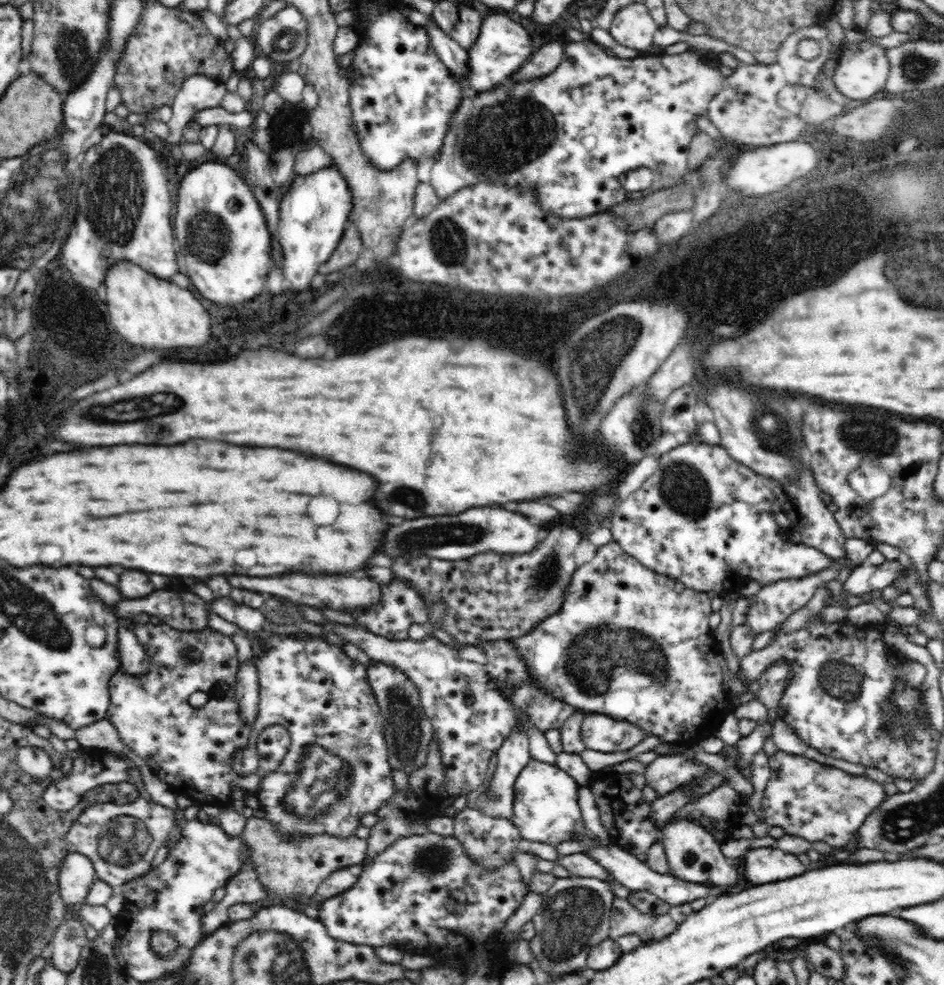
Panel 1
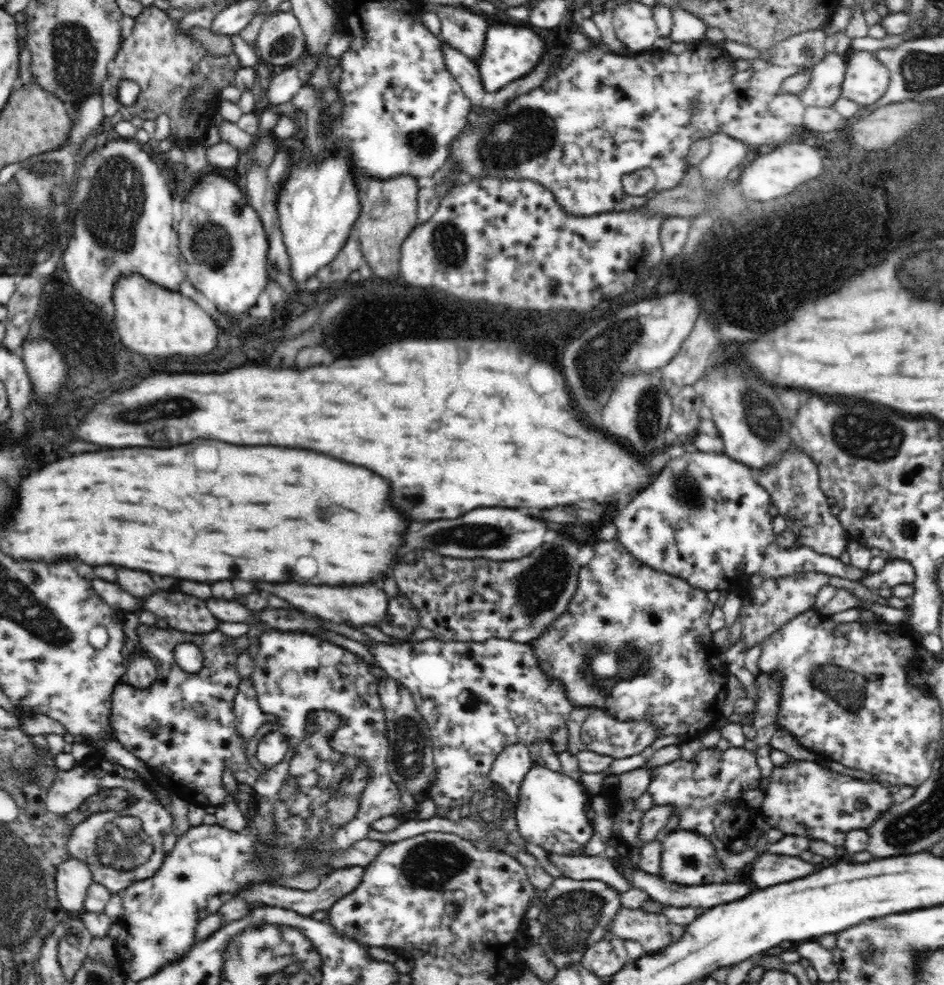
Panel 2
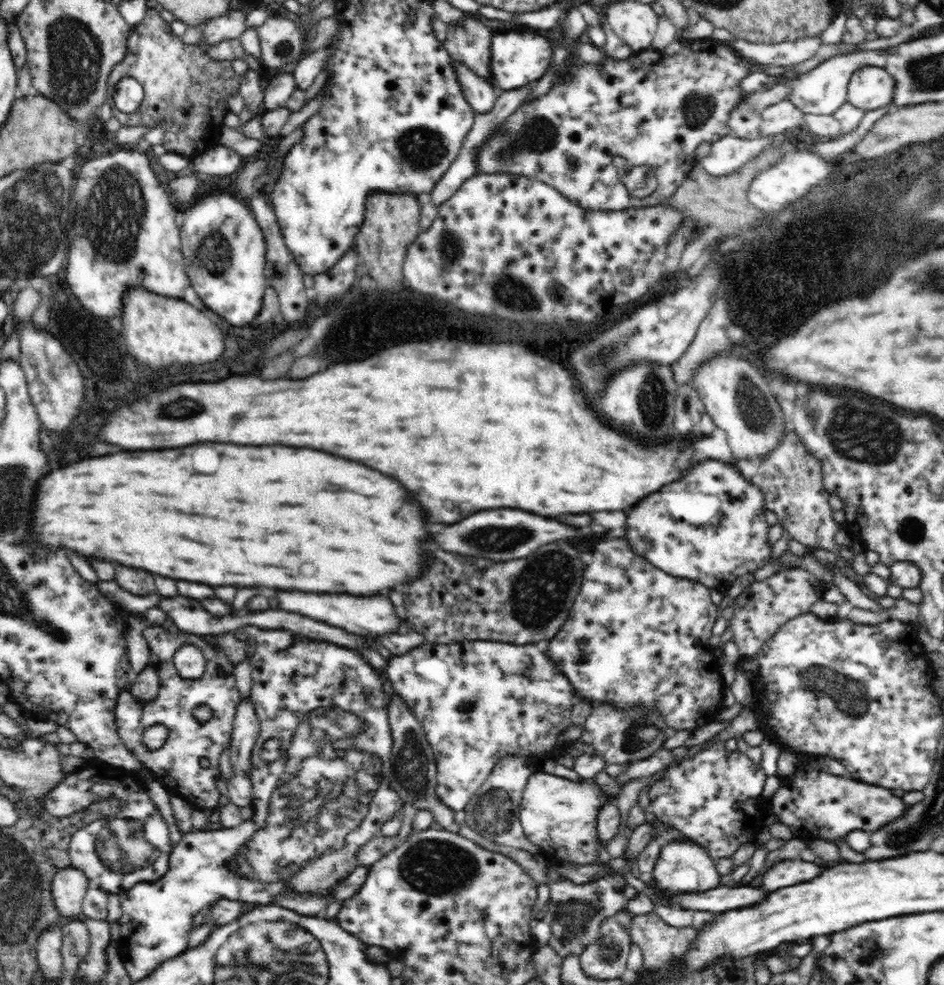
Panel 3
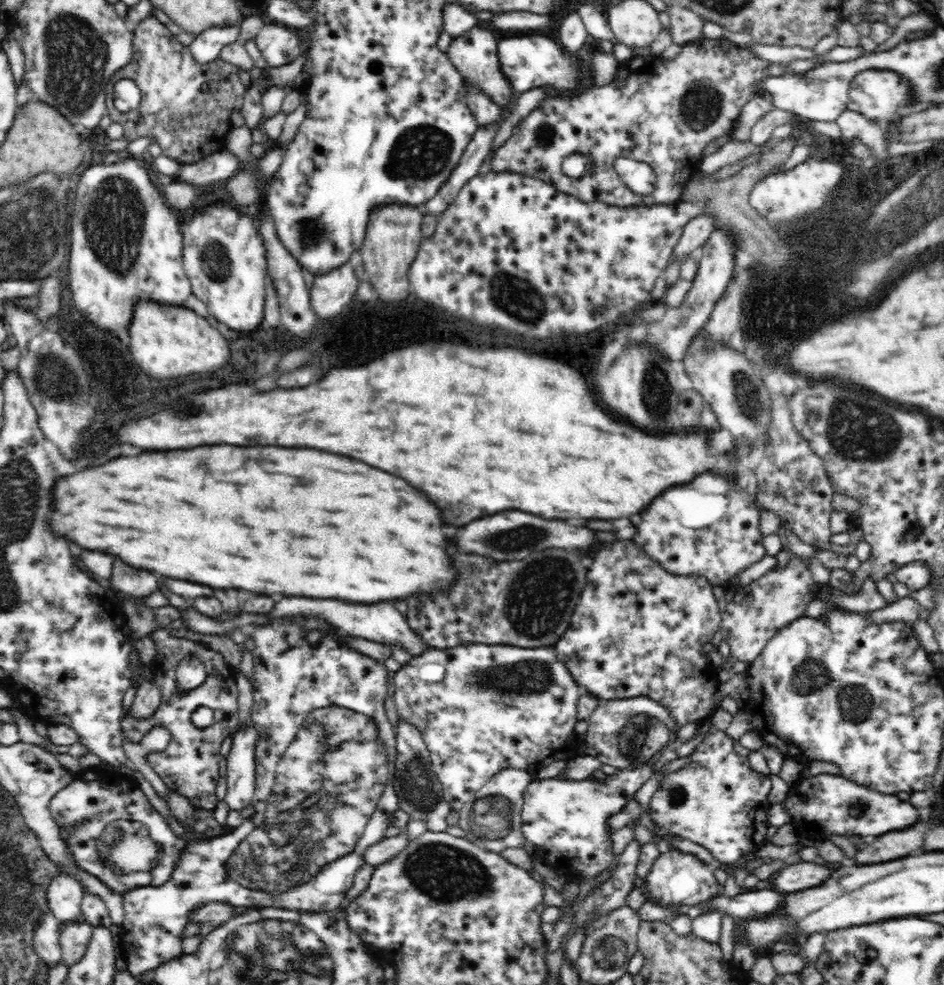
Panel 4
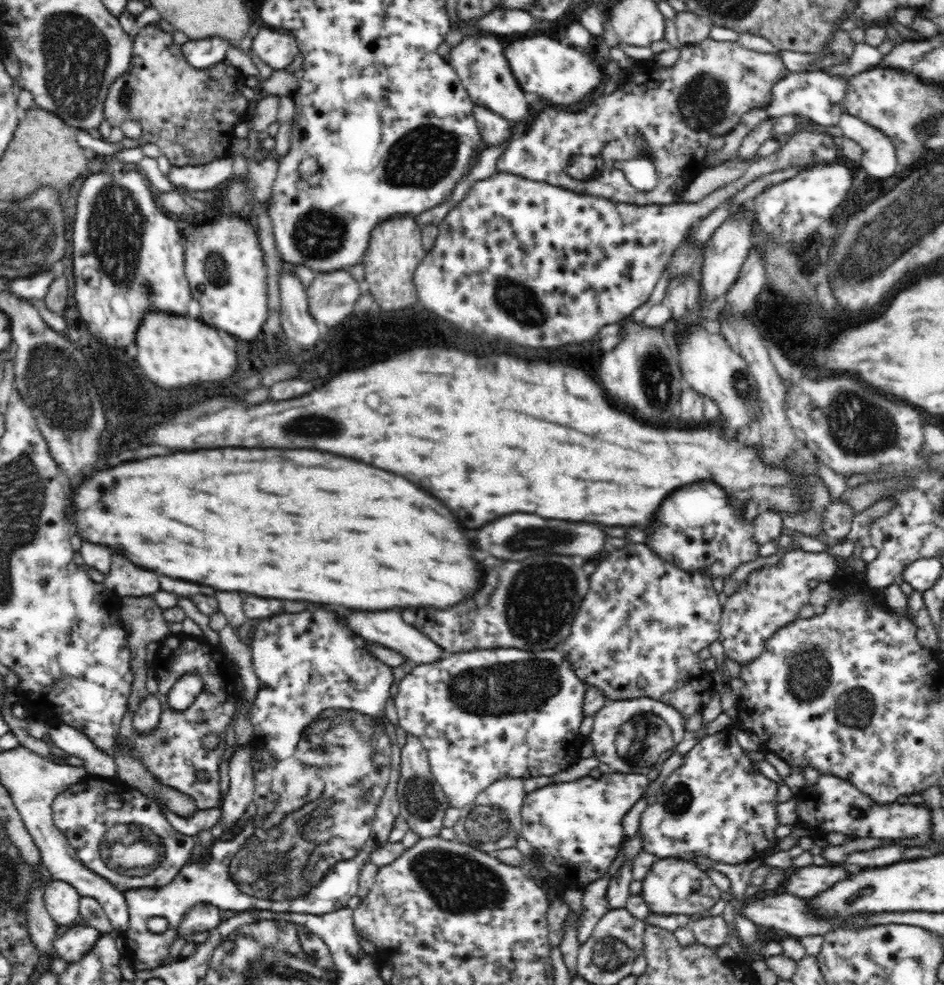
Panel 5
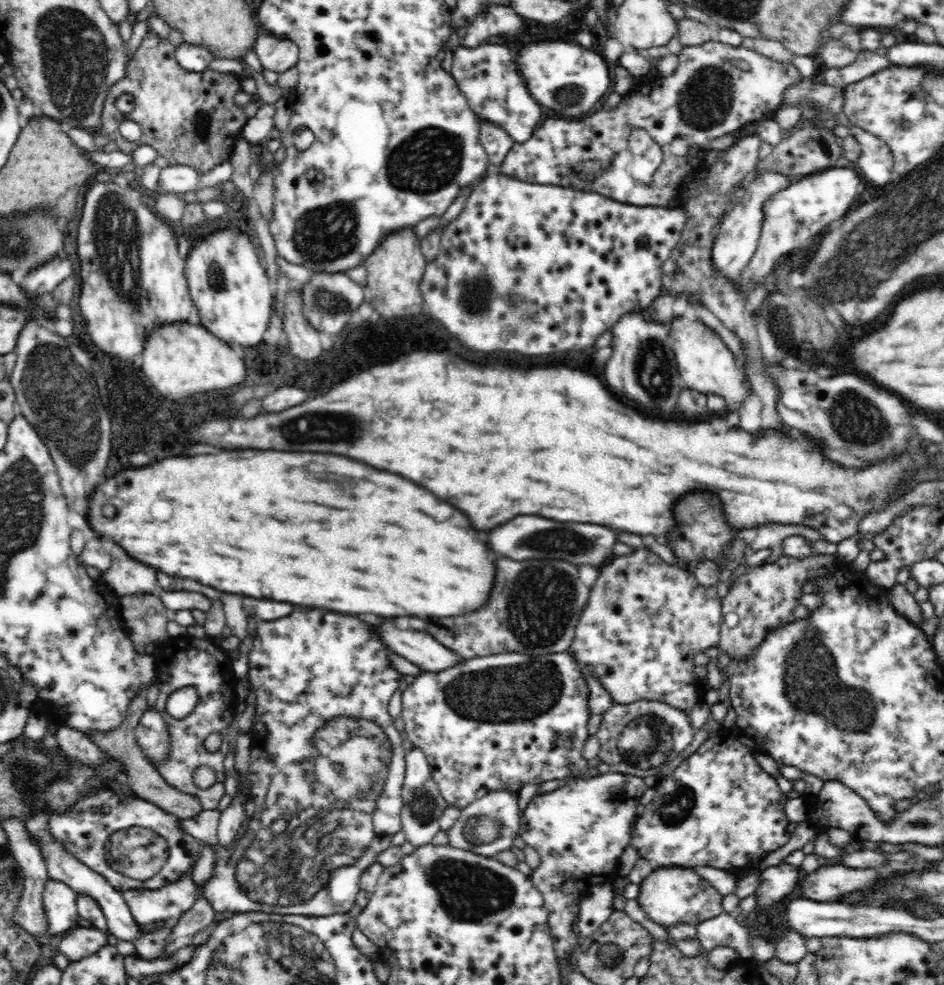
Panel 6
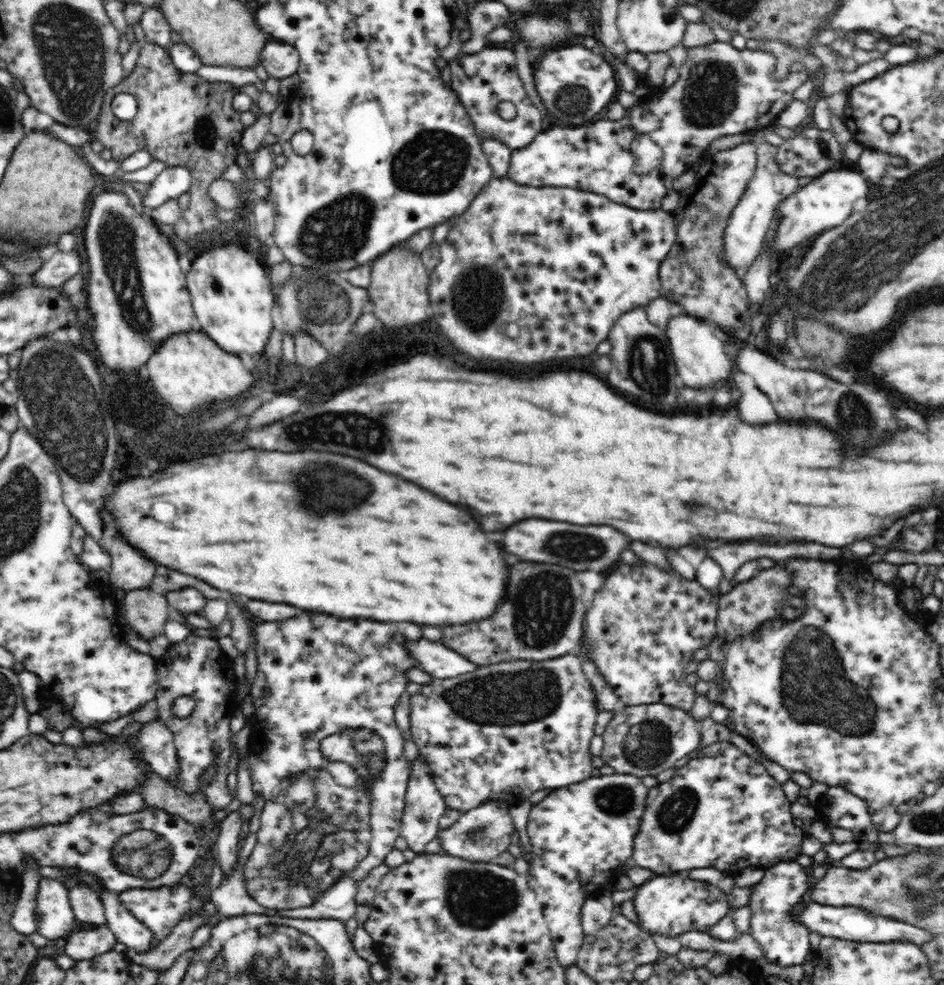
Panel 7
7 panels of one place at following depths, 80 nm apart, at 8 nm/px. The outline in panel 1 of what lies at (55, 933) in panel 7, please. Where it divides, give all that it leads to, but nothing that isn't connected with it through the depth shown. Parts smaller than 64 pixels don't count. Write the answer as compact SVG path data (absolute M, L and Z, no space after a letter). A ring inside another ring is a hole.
M69 851L63 858L56 882L59 893L69 908L85 902L97 876L92 861L83 854Z

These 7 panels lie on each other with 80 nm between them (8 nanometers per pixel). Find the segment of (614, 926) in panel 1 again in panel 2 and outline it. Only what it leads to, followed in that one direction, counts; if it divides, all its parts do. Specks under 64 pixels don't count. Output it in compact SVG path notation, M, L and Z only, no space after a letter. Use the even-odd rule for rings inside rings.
M622 905L612 918L609 929L625 941L639 942L645 954L664 950L686 932L686 926L674 924L662 912L649 913L644 909L628 909Z

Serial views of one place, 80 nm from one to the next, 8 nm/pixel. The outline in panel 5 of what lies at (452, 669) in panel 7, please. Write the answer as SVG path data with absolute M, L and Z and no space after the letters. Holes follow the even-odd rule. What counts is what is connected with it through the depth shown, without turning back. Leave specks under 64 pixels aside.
M386 610L386 612L348 612L346 614L346 622L350 626L350 630L360 635L370 643L378 643L394 652L400 653L408 660L416 662L416 664L432 664L444 658L446 651L438 646L438 643L432 641L430 637L422 634L422 631L417 630L415 626L406 624L400 616L400 612L394 610Z

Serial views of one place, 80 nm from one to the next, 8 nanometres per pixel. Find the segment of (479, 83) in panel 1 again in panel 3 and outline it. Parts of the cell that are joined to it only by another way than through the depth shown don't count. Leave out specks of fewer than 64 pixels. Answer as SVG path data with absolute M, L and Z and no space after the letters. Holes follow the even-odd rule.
M518 31L499 32L493 35L490 46L492 80L490 85L497 92L516 90L520 86L526 86L530 82L540 80L547 74L552 63L552 48L546 38L536 34L524 34Z

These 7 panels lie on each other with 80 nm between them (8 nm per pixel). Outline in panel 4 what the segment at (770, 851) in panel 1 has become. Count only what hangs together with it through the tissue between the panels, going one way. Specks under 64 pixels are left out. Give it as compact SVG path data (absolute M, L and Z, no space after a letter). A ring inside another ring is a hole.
M800 861L793 865L784 865L776 873L768 875L766 886L781 893L808 890L820 886L830 878L832 870L826 866L818 866L813 862Z

